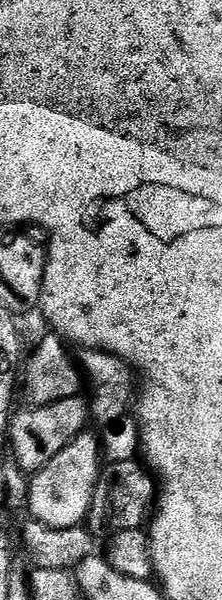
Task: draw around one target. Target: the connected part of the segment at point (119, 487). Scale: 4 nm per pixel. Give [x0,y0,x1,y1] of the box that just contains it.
[87,459,158,534]

